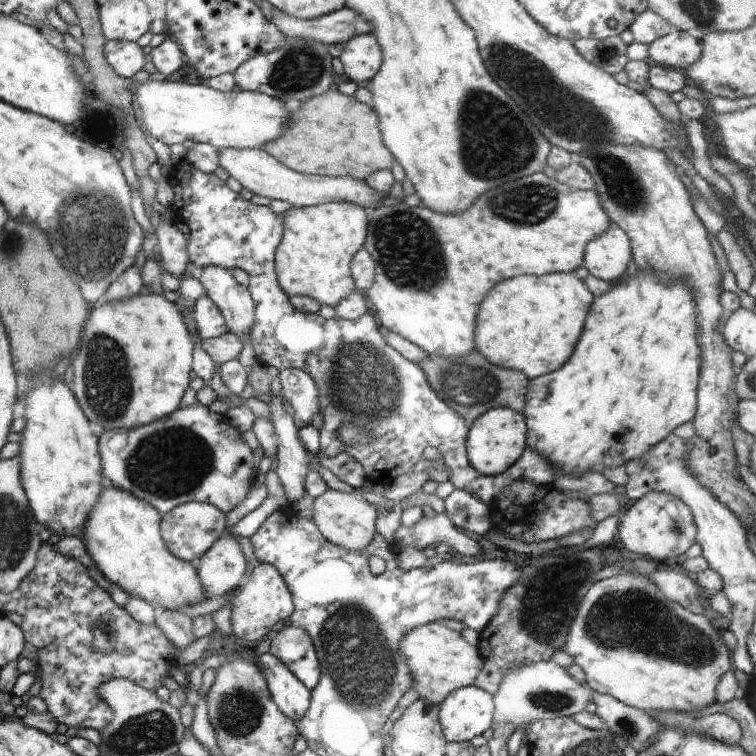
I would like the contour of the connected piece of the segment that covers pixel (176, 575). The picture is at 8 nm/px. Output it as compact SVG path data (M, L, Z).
M104 475L100 476L102 480L102 494L98 504L94 506L86 528L84 528L84 536L82 541L85 548L90 554L90 558L94 560L97 570L100 571L111 584L116 584L124 592L130 596L152 602L157 610L185 611L187 612L193 605L206 600L204 588L200 585L196 569L190 562L184 562L176 558L166 548L166 544L160 536L160 520L162 515L150 504L146 504L144 500L132 496L126 490L116 488L114 484L110 484Z

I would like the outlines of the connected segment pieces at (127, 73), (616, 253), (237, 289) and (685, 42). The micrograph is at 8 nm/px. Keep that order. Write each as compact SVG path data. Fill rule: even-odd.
M107 40L104 44L104 58L122 78L132 78L139 70L148 68L144 55L135 42Z
M610 223L608 230L584 246L584 264L592 276L616 283L622 279L632 260L632 246L626 232Z
M218 264L203 268L199 281L204 286L205 296L218 306L228 331L240 336L244 344L254 324L255 302L248 288L238 284L230 269L226 270Z
M673 29L670 34L647 45L651 64L679 69L690 68L702 56L702 42L687 32Z

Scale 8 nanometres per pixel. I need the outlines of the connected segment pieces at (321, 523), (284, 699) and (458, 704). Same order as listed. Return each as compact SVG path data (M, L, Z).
M328 487L324 494L320 494L314 499L313 506L312 518L322 536L346 551L363 552L377 532L378 510L358 492L340 492Z
M264 653L257 661L267 680L270 696L284 716L296 722L310 704L310 691L272 654Z
M465 686L451 692L440 704L439 717L444 738L448 742L470 742L474 736L489 731L494 720L494 698L477 686Z

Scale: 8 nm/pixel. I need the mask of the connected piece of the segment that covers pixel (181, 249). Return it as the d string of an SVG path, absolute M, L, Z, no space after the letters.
M164 220L158 222L155 234L158 238L156 247L160 252L164 271L180 280L185 278L186 266L190 264L187 254L188 240L184 238L185 234L178 229L176 224L170 224Z

